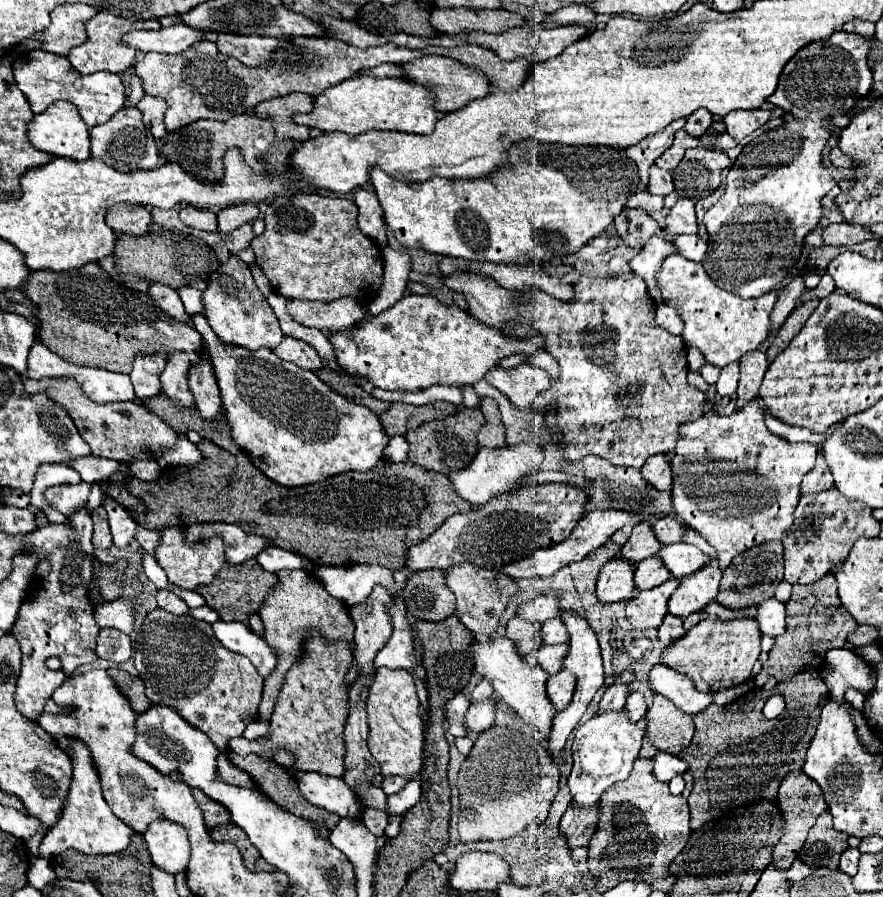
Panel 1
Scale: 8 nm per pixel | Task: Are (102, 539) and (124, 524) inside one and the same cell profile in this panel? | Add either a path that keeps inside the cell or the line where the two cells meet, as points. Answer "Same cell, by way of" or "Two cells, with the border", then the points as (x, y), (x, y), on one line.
Two cells, with the border (101, 506), (104, 507), (104, 509), (106, 509), (108, 523), (110, 526), (110, 533), (112, 534), (114, 545)

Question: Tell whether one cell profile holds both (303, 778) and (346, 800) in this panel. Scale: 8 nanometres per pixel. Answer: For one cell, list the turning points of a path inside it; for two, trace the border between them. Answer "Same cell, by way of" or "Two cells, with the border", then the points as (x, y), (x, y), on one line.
Same cell, by way of (323, 796)

